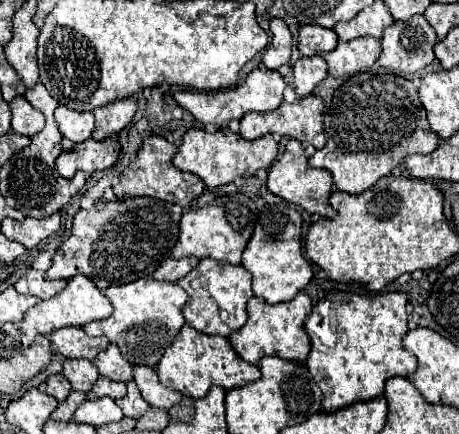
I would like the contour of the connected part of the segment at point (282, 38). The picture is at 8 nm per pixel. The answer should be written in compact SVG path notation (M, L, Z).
M274 18L270 22L270 32L272 32L272 40L270 40L270 46L266 48L266 52L262 56L262 64L268 70L278 70L282 64L290 62L292 34L290 34L286 22L278 20L278 18Z

